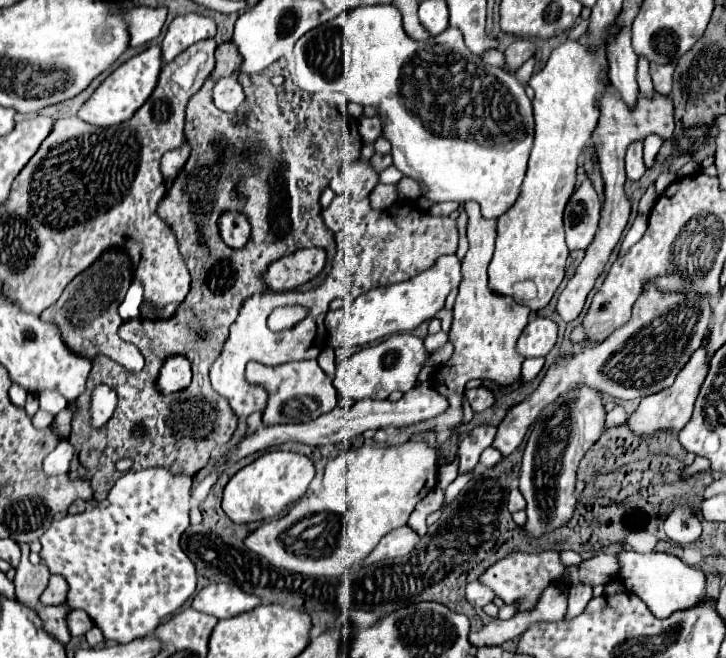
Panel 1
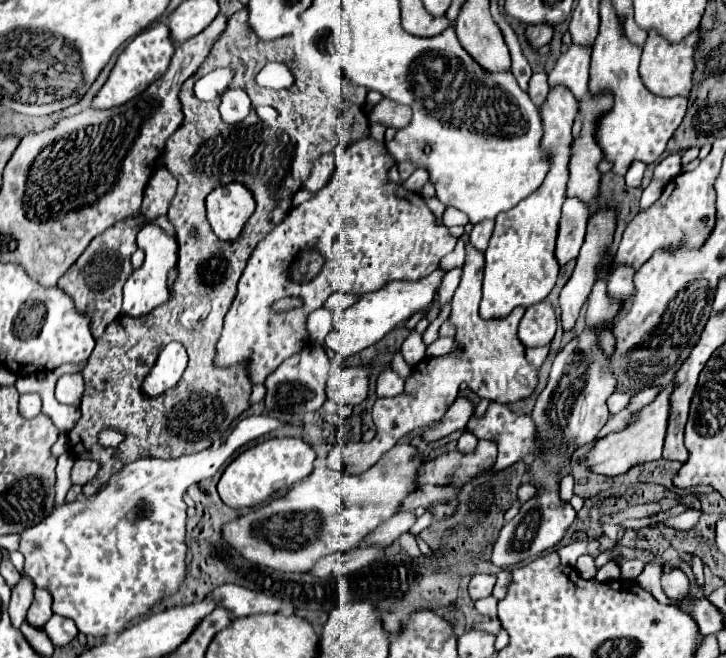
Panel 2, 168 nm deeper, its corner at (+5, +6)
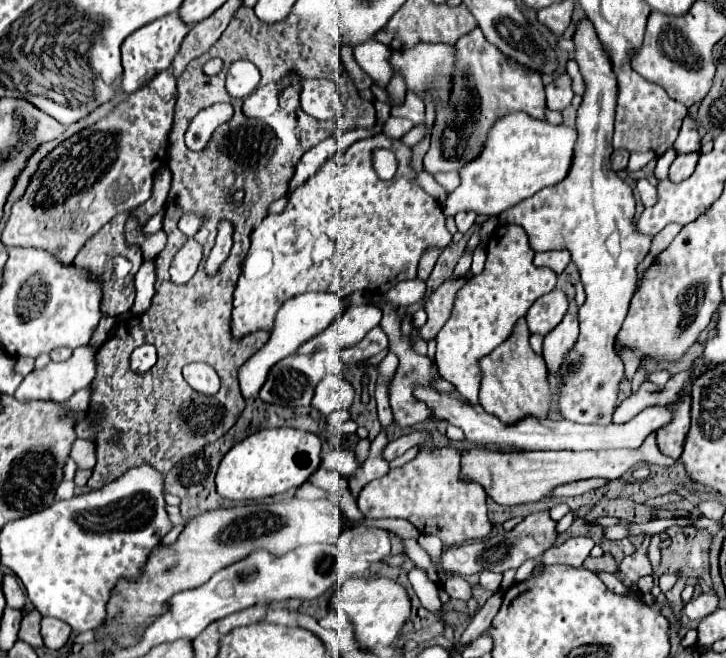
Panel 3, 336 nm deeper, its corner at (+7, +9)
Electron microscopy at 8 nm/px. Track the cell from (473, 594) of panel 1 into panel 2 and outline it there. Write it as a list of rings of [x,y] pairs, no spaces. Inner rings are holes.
[[[476,574],[476,576],[472,576],[472,580],[468,584],[470,598],[480,600],[480,598],[490,596],[492,588],[494,588],[494,582],[496,582],[496,576],[492,576],[492,574]]]

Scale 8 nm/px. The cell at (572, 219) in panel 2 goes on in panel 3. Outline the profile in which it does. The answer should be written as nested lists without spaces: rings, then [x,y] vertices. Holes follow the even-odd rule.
[[[544,251],[544,253],[534,255],[534,265],[536,267],[548,267],[556,275],[560,275],[566,269],[568,263],[570,263],[570,253],[568,251]]]

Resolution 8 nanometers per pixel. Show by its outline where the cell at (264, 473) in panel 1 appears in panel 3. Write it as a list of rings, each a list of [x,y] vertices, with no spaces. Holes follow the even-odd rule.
[[[280,427],[262,429],[236,443],[220,461],[216,473],[218,495],[232,501],[264,499],[298,489],[320,467],[320,439],[314,433]]]

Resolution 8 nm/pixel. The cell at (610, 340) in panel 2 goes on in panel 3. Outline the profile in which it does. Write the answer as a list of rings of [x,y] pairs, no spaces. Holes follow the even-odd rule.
[[[624,349],[621,355],[621,360],[624,363],[624,377],[631,381],[633,376],[639,367],[640,357],[638,357],[632,350]]]

